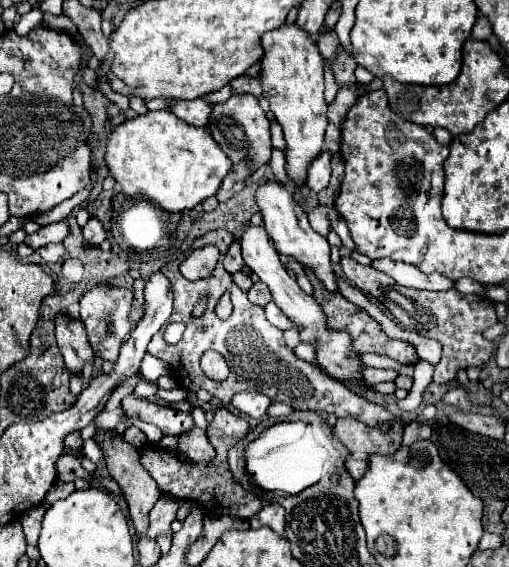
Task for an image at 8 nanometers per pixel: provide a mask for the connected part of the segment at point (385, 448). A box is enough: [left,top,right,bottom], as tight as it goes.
[333,418,401,480]

